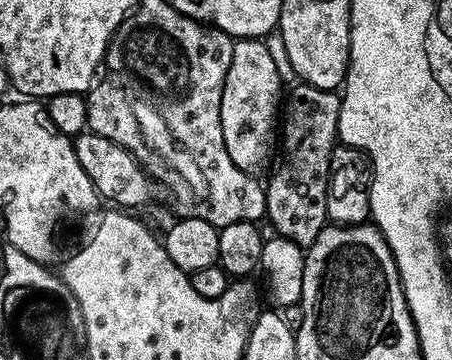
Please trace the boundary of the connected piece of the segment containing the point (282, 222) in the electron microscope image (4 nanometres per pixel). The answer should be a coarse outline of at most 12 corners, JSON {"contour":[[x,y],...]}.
{"contour":[[289,88],[265,218],[308,249],[327,226],[342,96]]}

